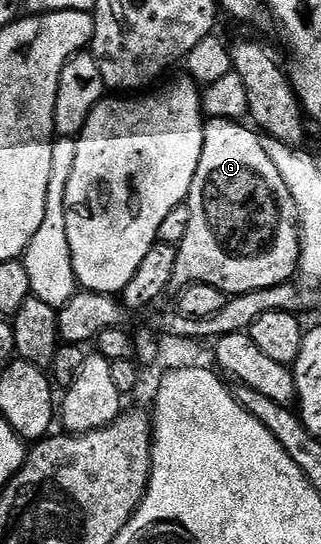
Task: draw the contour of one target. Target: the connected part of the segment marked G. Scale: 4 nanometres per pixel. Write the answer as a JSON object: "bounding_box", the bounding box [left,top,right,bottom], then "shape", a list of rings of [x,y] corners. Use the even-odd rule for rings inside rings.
{"bounding_box":[171,118,301,296],"shape":[[[211,118],[203,127],[201,160],[185,203],[189,208],[189,232],[185,232],[185,240],[177,247],[177,268],[171,281],[176,291],[193,284],[209,284],[234,296],[280,286],[296,277],[301,253],[301,219],[295,197],[277,164],[273,164],[265,142],[263,146],[264,139],[250,125],[243,125],[247,124],[230,118]]]}

